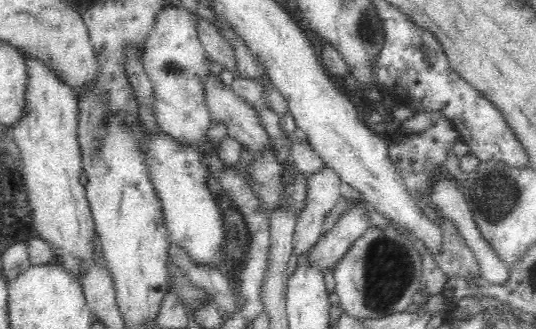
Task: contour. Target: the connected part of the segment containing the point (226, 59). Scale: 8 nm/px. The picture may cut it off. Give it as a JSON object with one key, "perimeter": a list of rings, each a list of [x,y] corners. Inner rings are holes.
{"perimeter":[[[196,16],[196,29],[199,40],[203,45],[203,50],[208,56],[209,60],[221,64],[223,70],[228,69],[233,73],[233,78],[238,78],[238,71],[236,70],[236,60],[233,54],[231,45],[223,39],[221,33],[213,23],[207,19]]]}

